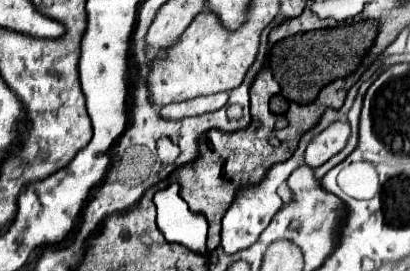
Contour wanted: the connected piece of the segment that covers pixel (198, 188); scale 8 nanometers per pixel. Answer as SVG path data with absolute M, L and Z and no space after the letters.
M353 73L345 79L339 79L331 85L327 85L315 103L311 105L297 105L291 103L289 111L283 115L287 125L275 131L279 115L271 113L269 109L269 97L267 97L267 83L255 83L251 87L251 125L243 131L235 133L223 133L223 131L209 131L201 143L201 157L195 159L195 163L189 163L185 169L179 169L185 173L185 201L193 211L205 213L209 221L209 237L207 237L207 251L215 251L221 243L221 219L225 211L231 207L235 195L243 187L257 185L265 173L277 165L287 161L297 145L303 133L307 133L311 127L317 125L325 109L339 109L345 103L349 87L353 87L359 81L359 73Z

